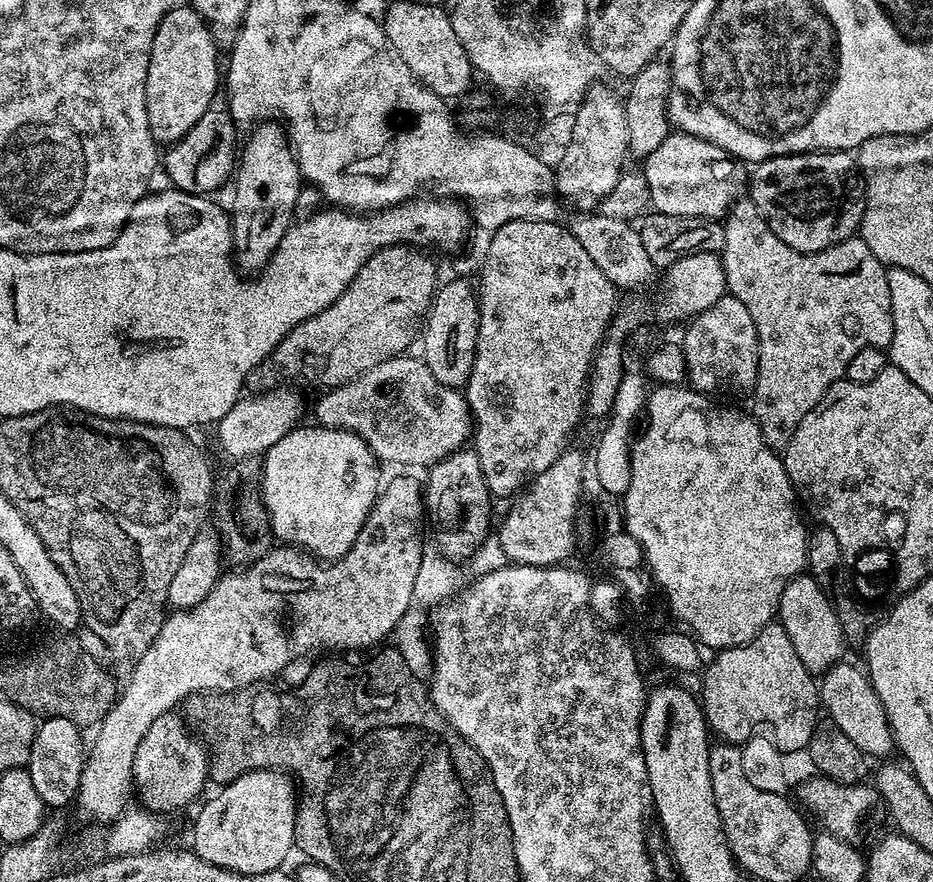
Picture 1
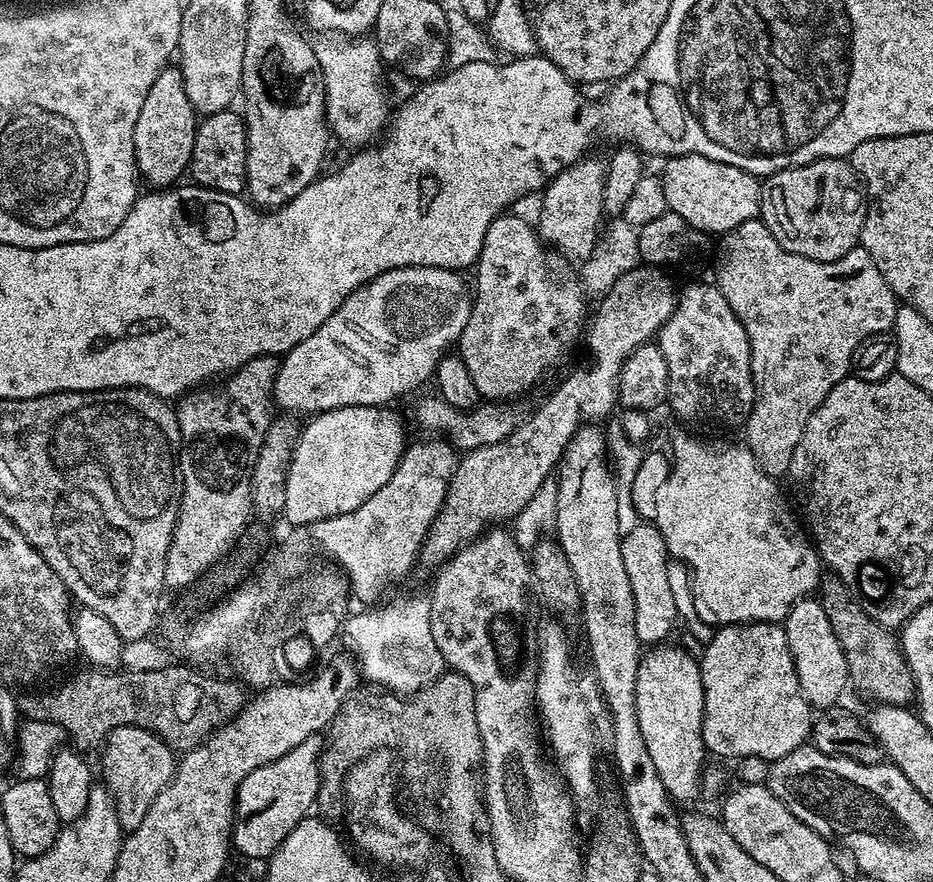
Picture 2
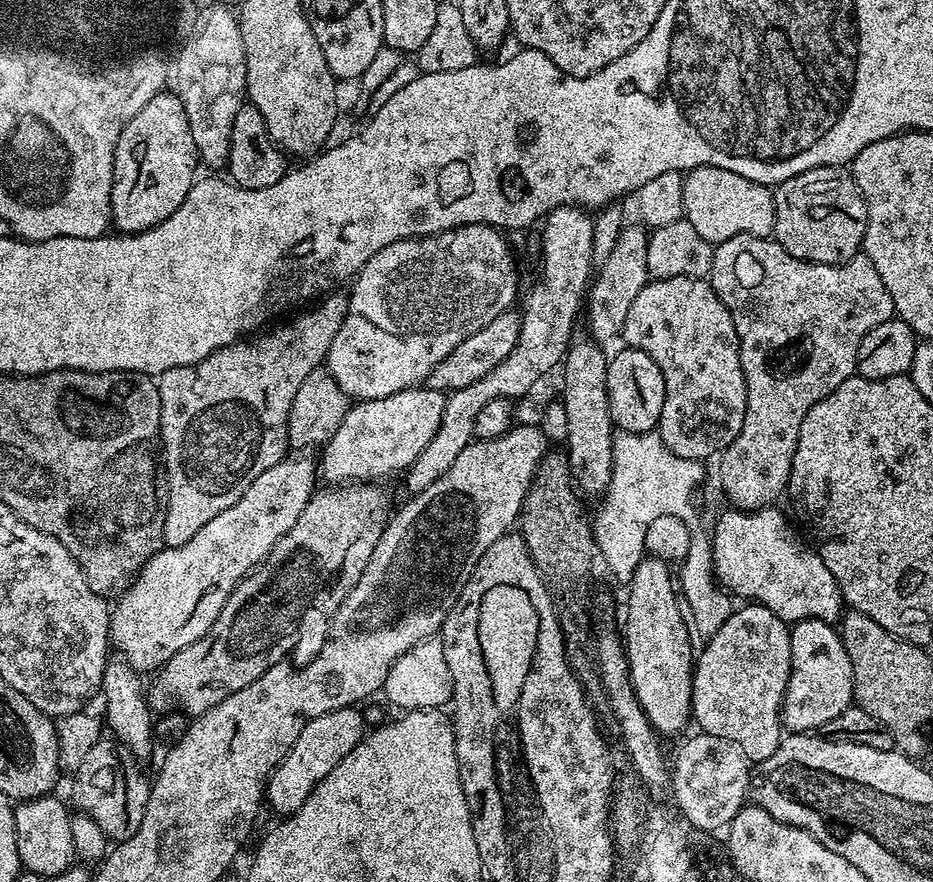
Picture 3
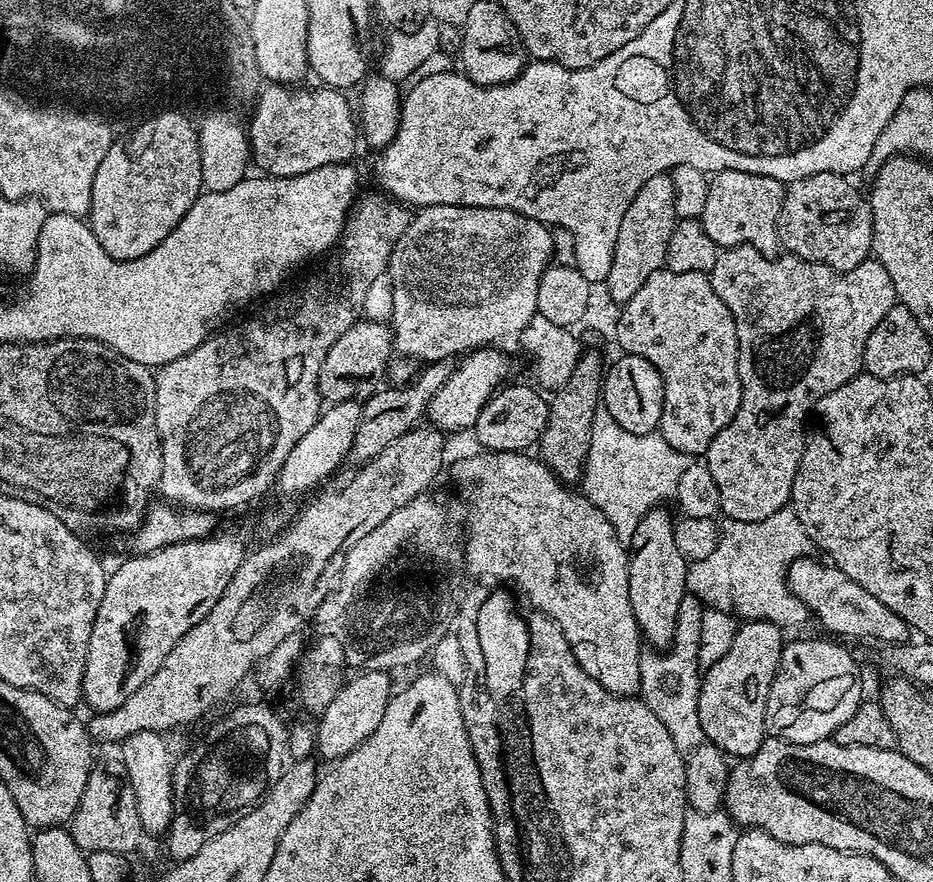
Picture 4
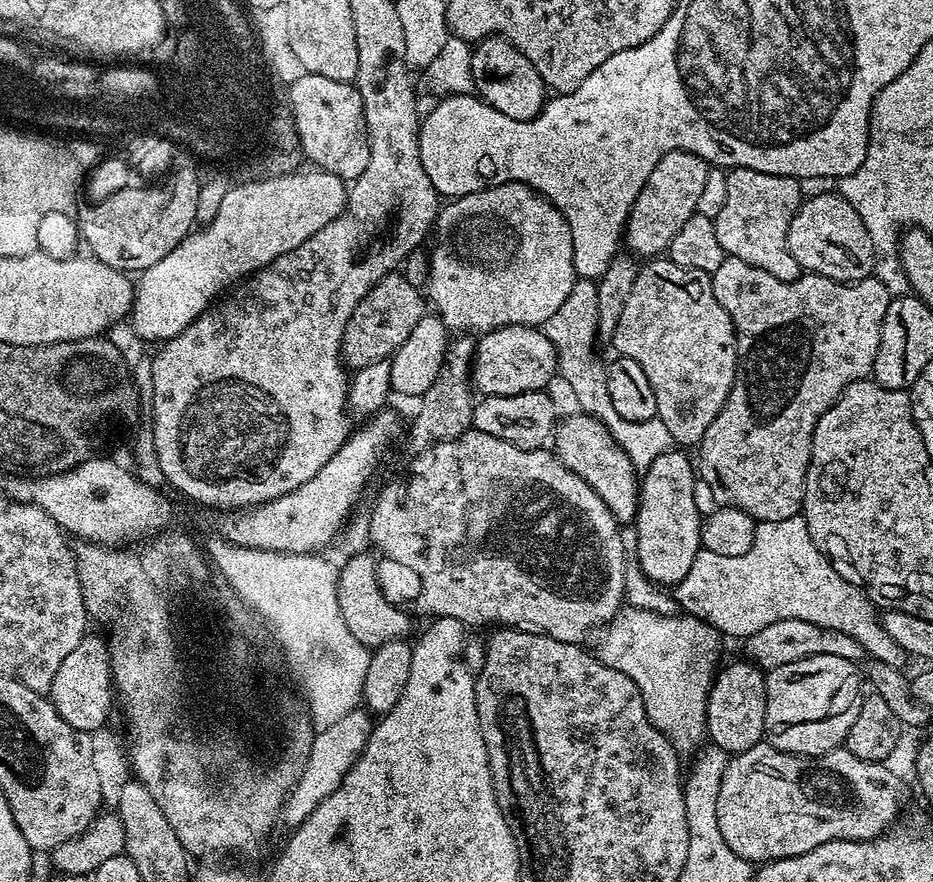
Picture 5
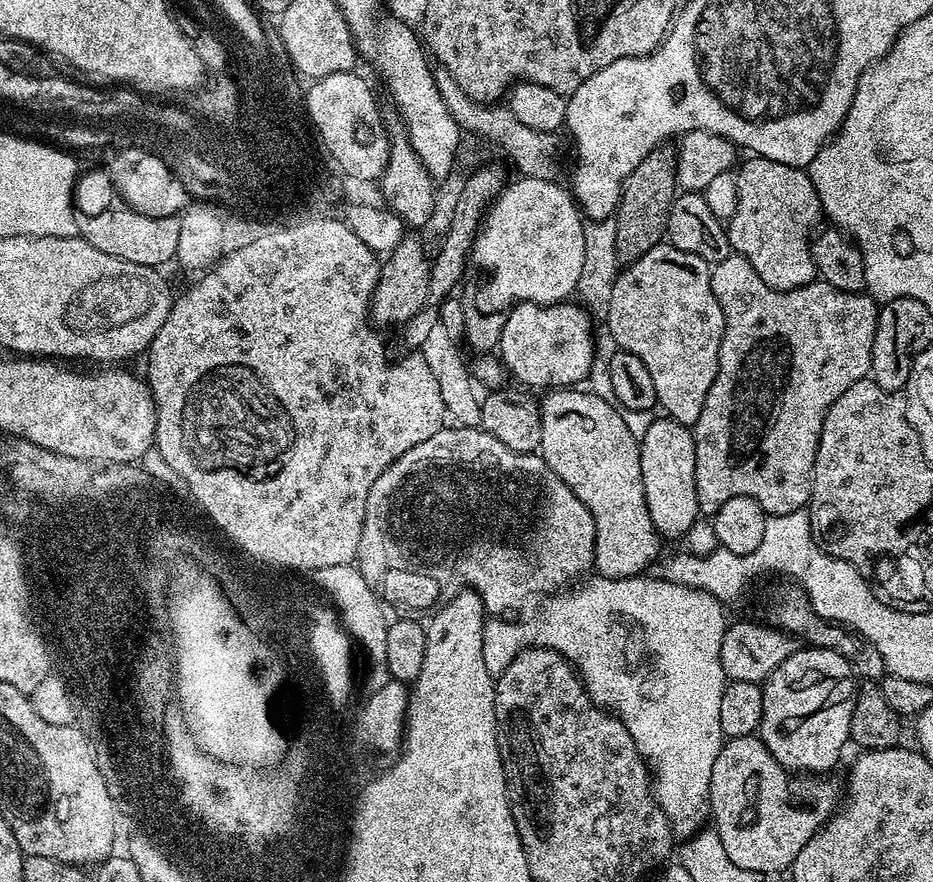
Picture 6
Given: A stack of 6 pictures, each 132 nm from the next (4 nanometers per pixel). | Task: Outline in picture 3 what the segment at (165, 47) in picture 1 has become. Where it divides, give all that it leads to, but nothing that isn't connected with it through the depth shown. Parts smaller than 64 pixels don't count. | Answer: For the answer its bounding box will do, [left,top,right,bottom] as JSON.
[110,90,198,234]

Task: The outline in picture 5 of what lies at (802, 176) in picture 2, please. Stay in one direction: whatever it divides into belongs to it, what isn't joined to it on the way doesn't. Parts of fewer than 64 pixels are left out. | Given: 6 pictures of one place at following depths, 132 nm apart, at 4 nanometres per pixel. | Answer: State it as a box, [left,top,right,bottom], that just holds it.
[788,190,878,282]

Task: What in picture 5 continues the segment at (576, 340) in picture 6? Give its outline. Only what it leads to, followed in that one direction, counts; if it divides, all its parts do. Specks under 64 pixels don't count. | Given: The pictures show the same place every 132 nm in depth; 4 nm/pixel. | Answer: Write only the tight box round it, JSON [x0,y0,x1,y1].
[470,324,557,396]

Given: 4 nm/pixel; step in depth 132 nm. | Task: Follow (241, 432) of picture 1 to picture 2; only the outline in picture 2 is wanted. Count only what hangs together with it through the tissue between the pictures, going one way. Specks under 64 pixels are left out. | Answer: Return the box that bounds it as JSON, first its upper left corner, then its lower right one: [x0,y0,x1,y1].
[272,266,474,414]

